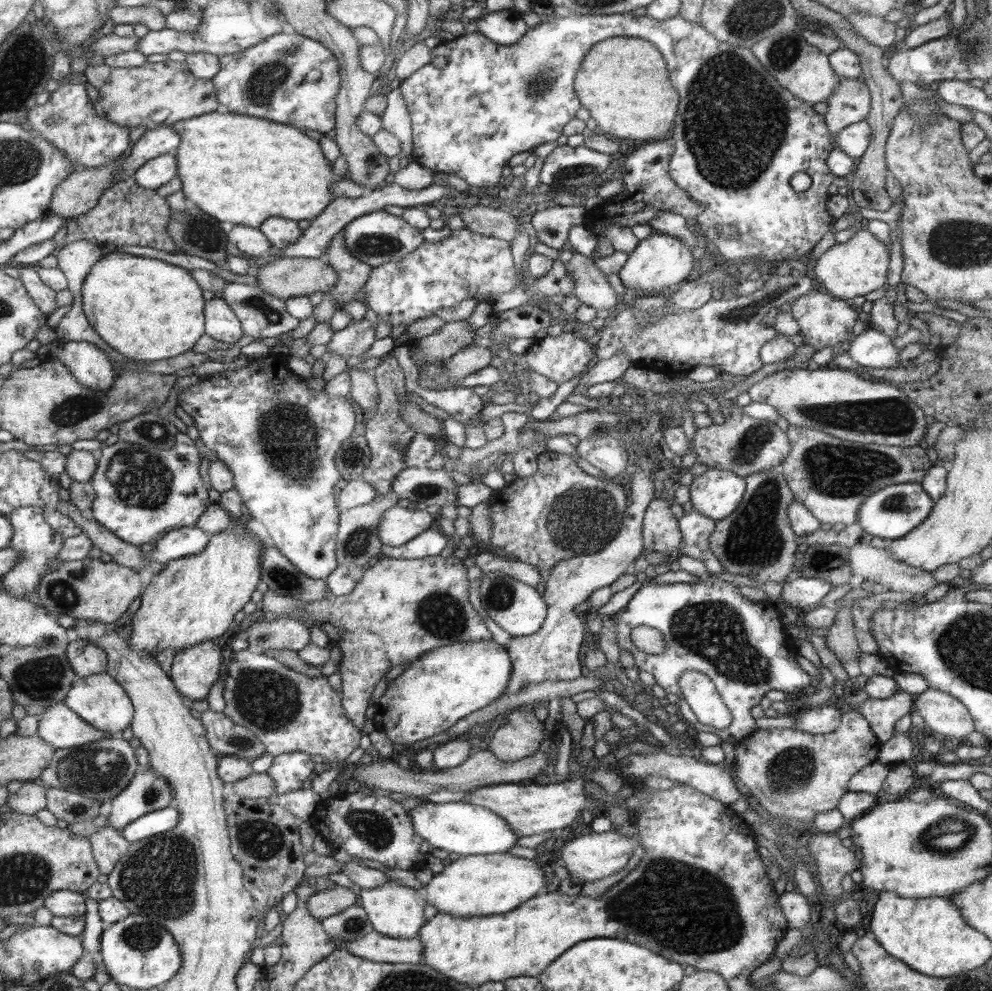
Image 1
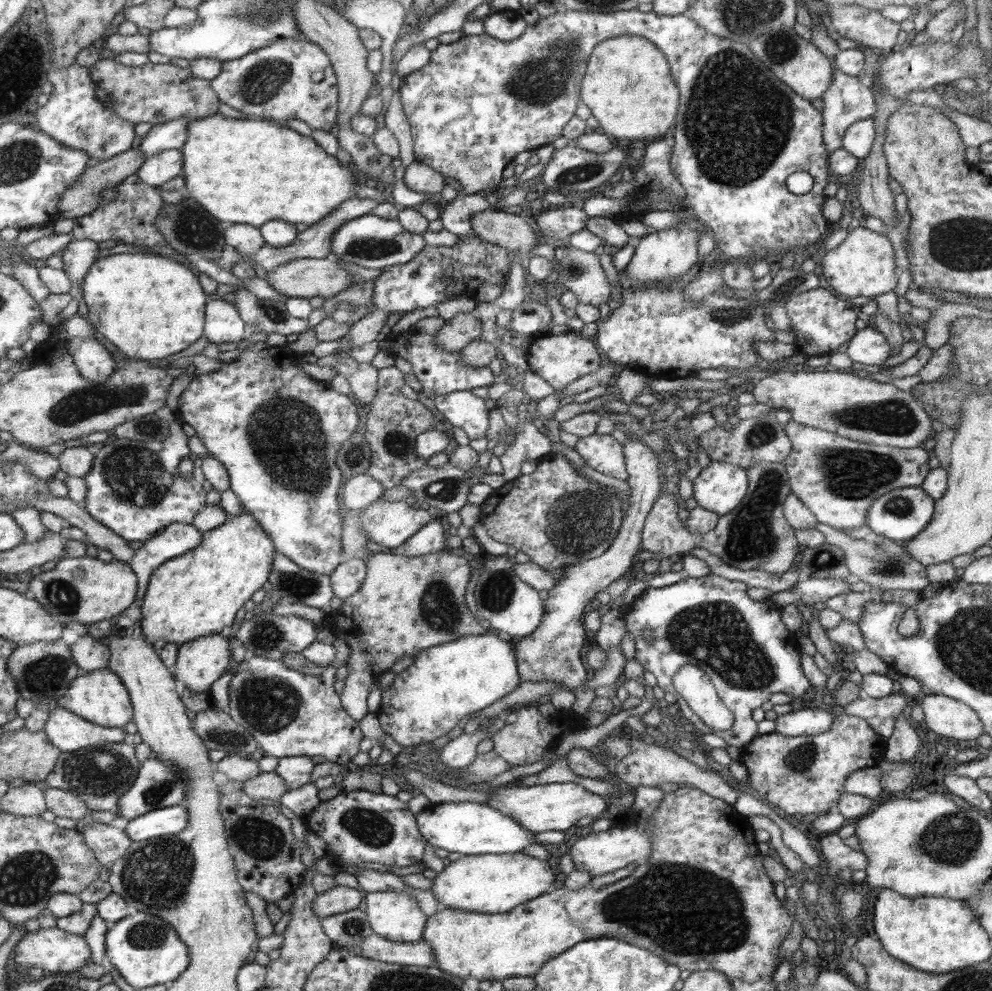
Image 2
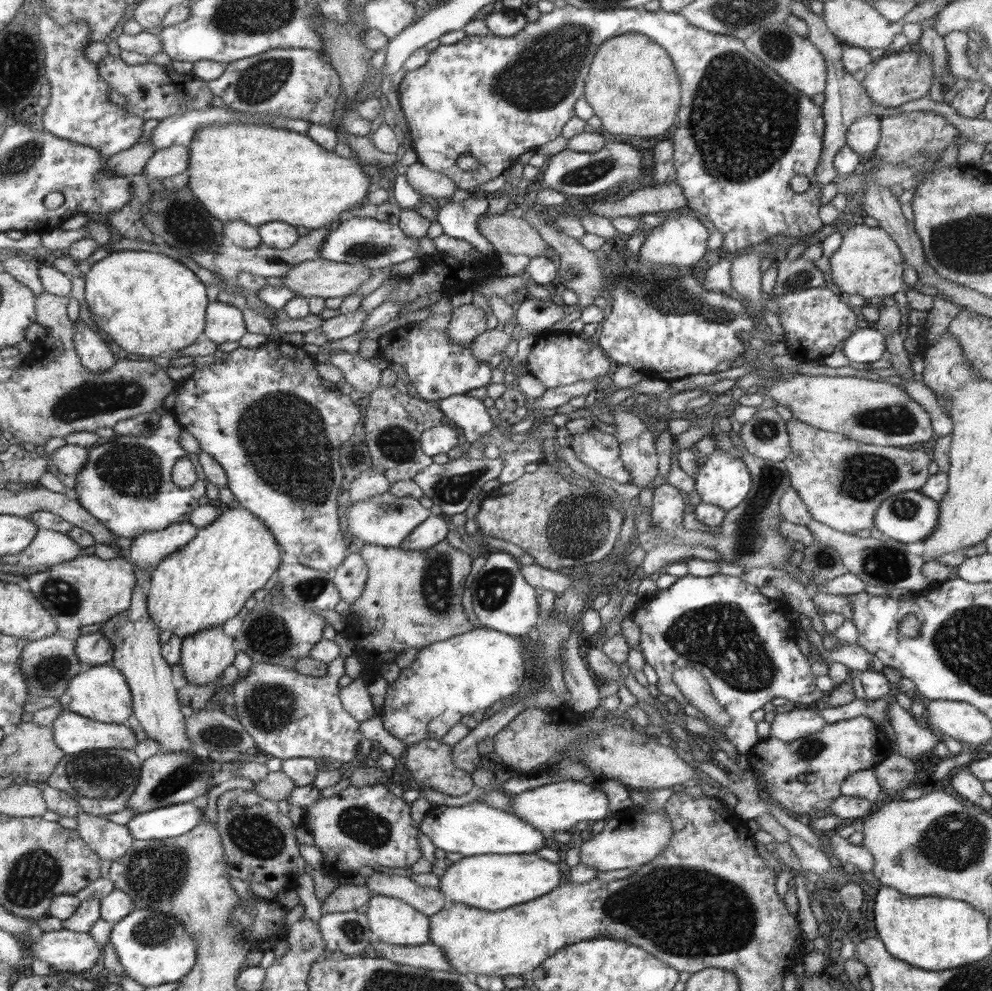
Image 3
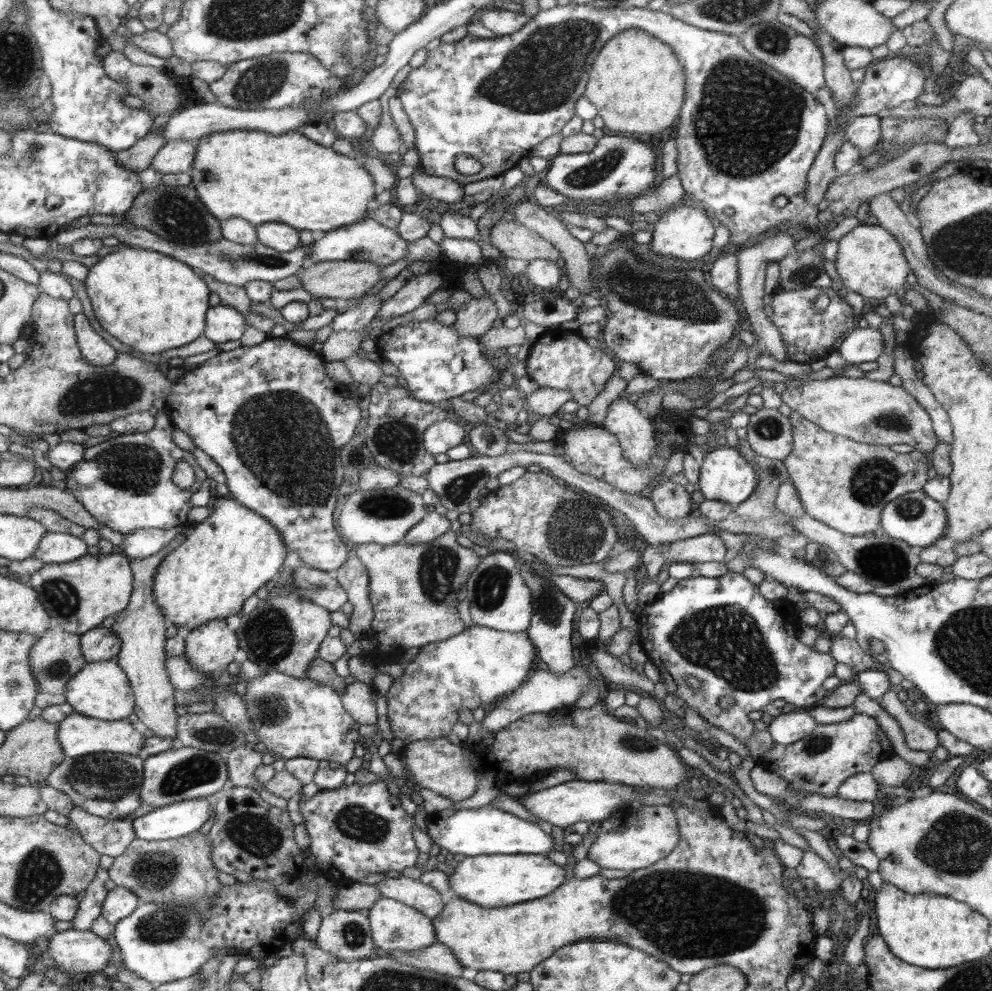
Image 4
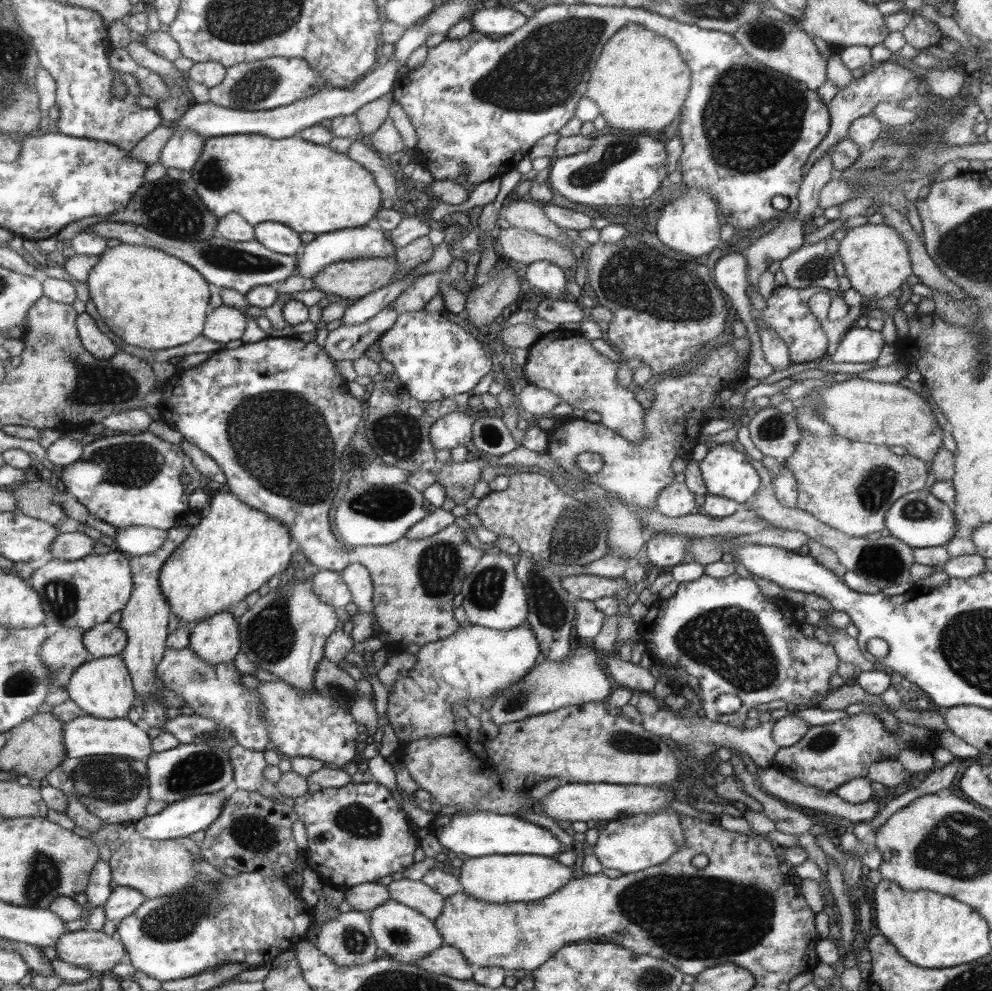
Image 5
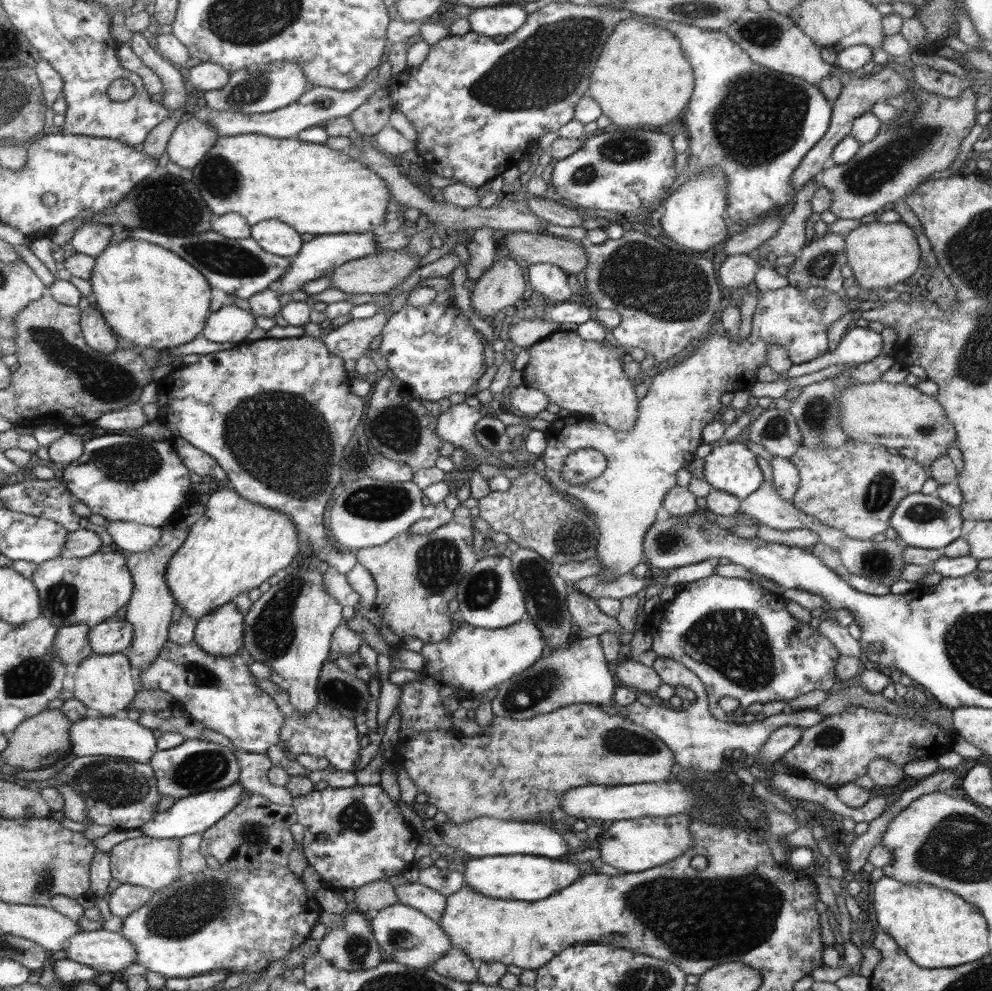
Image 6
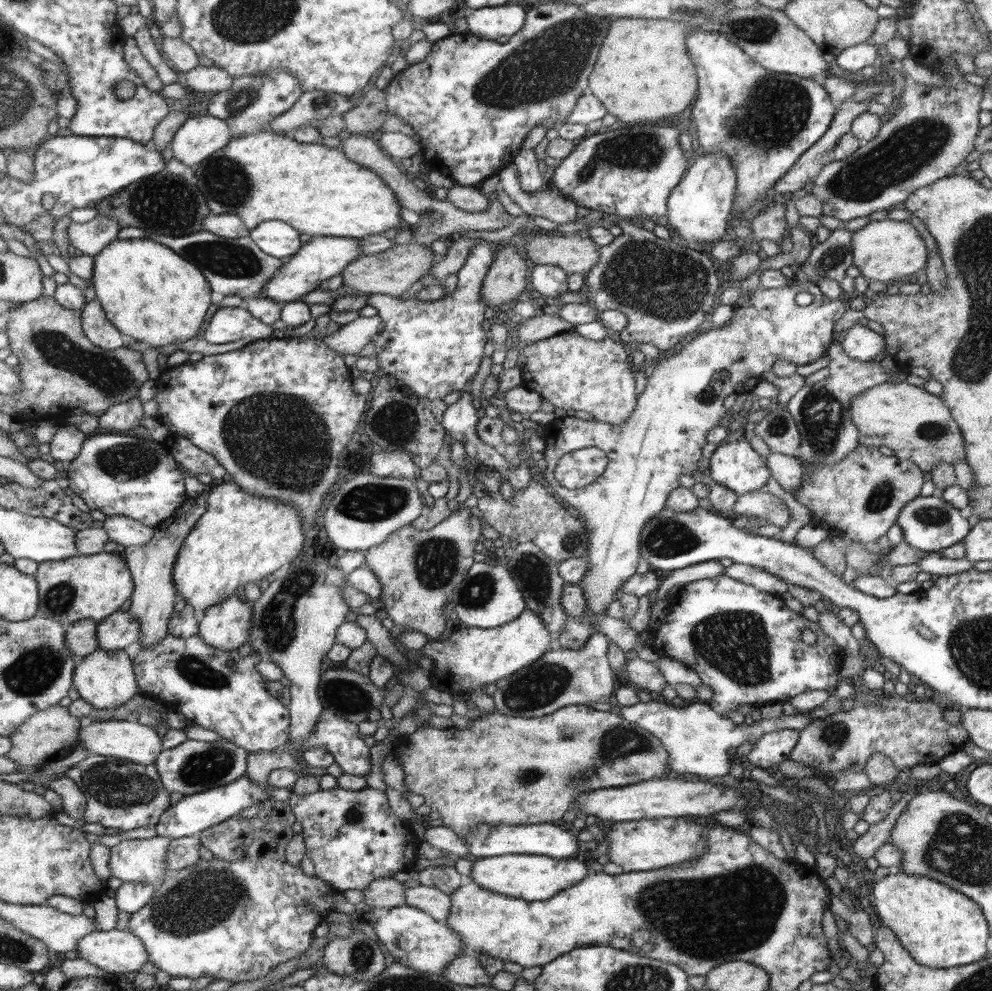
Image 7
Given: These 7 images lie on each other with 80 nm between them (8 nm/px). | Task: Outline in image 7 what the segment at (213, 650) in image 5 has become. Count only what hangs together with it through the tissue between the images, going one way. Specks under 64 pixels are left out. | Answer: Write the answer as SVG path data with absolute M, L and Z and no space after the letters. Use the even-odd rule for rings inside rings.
M234 594L199 616L198 636L218 650L235 650L251 636L250 605Z

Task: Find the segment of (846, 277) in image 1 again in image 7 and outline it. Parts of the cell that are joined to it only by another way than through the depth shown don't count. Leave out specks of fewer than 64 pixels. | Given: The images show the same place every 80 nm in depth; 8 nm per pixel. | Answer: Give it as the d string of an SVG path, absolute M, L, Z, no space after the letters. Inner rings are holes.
M870 221L862 229L852 233L852 264L861 276L883 285L890 280L908 276L926 266L928 248L923 238L908 221Z

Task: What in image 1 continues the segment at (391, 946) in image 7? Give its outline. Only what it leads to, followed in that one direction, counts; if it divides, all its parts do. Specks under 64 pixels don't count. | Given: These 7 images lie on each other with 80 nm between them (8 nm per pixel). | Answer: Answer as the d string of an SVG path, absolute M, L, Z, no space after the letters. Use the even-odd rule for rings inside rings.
M386 881L374 888L358 890L358 904L368 911L375 932L389 938L402 940L416 938L420 928L427 922L424 918L424 906L427 905L424 893L394 881Z

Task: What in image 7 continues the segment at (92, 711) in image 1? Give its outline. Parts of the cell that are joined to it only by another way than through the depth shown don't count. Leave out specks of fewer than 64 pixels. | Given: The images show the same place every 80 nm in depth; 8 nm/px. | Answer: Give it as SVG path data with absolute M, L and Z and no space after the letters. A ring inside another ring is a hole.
M95 650L92 654L78 660L74 670L73 688L78 698L85 700L95 709L112 710L126 704L138 694L134 680L135 668L124 650Z

